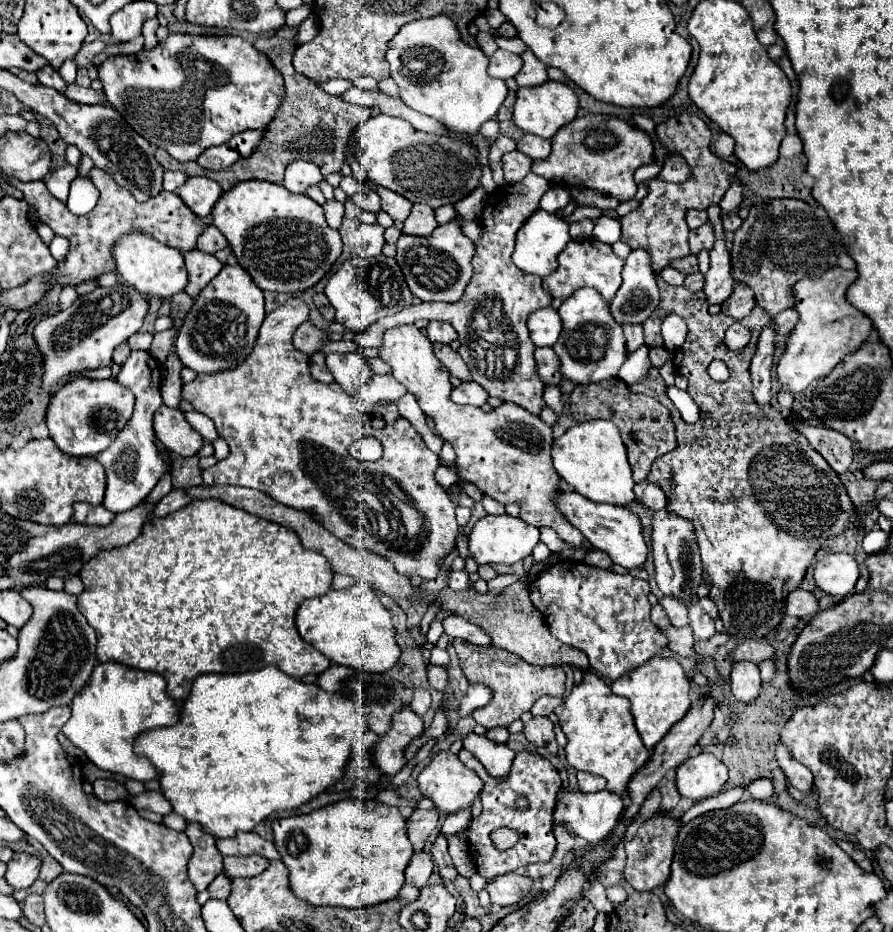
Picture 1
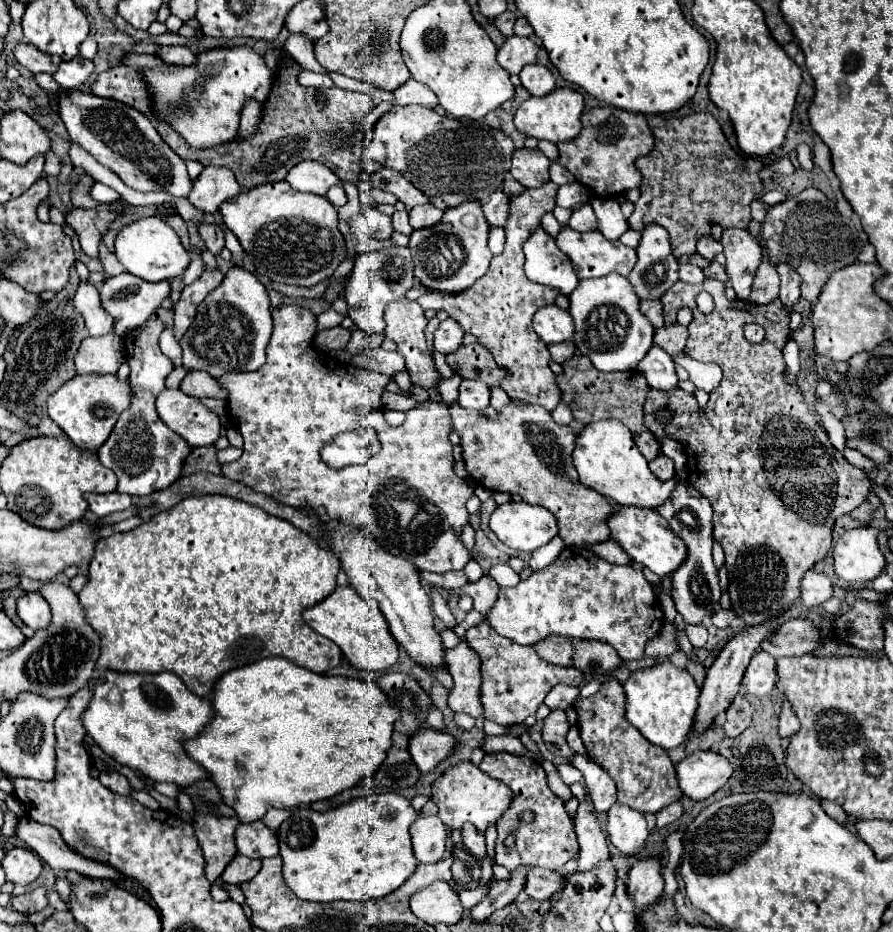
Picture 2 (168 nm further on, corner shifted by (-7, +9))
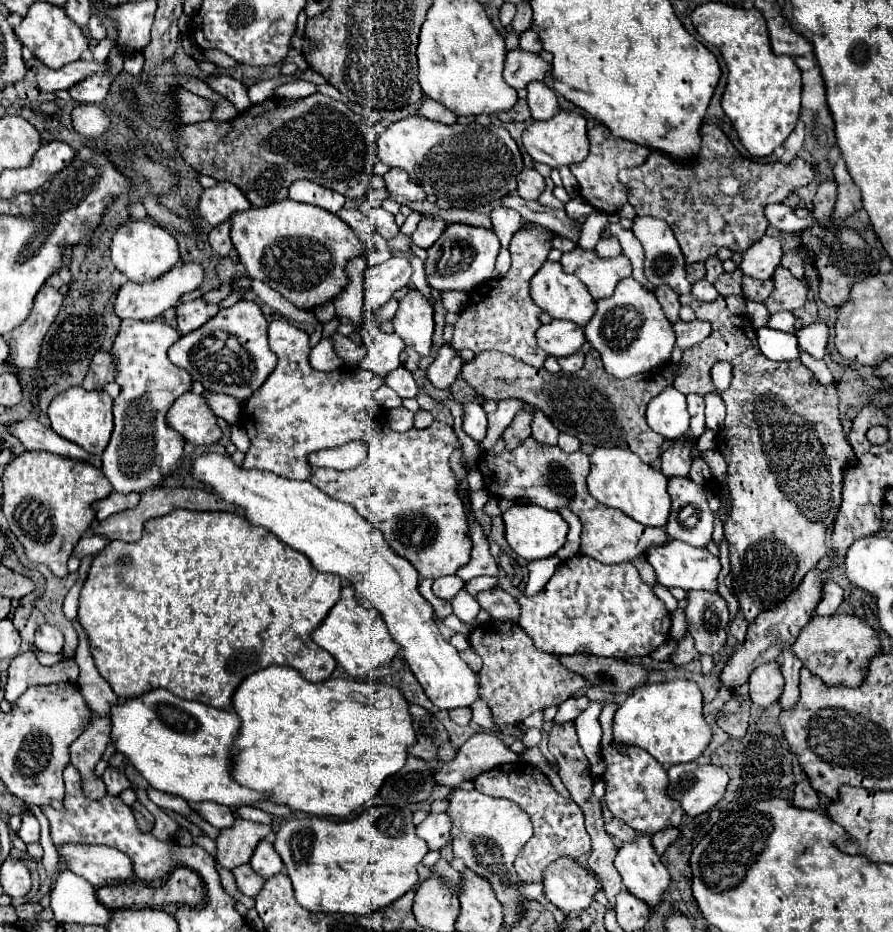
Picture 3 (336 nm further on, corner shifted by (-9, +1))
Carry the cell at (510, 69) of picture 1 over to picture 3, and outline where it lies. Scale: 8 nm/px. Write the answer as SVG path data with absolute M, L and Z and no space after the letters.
M511 50L505 60L503 76L509 86L513 86L515 90L521 90L521 88L527 88L529 82L543 80L547 70L549 70L549 64L539 54L525 52L525 50Z

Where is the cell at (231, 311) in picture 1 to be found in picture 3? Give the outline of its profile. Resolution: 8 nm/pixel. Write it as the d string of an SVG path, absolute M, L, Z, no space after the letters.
M237 302L231 308L219 310L205 326L181 336L169 348L169 360L187 370L207 392L229 394L239 404L245 404L253 396L277 364L277 356L267 344L267 320L255 302Z

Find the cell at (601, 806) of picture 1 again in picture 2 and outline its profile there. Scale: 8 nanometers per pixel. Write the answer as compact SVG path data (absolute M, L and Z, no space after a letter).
M619 802L607 810L605 830L613 846L619 848L625 856L637 854L649 836L645 816L639 810L633 810Z

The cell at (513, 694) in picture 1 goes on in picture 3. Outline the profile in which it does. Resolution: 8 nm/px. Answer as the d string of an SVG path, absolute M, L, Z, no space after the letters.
M493 622L493 626L477 626L469 634L469 642L483 660L479 674L481 698L489 704L493 722L499 726L519 724L537 710L559 706L585 684L579 674L573 674L559 662L559 656L537 650L533 640L517 624Z

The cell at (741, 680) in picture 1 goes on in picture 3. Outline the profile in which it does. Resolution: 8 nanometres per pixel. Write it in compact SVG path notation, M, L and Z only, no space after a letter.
M767 662L757 666L749 676L751 686L751 700L757 706L771 706L773 702L779 702L783 694L783 674L779 670L779 662Z

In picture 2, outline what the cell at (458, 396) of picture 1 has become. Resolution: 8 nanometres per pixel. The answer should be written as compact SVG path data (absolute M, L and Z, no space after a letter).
M463 380L459 386L459 404L473 410L485 410L489 406L491 388L479 380Z

